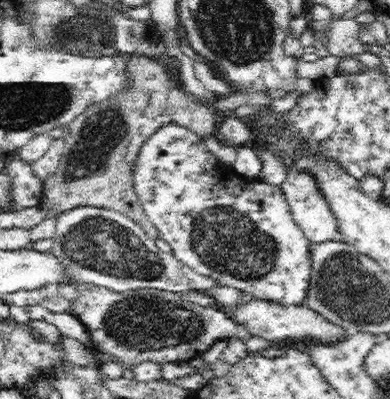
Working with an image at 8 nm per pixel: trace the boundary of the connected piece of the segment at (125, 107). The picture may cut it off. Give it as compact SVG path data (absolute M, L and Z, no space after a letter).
M144 55L128 56L130 71L132 71L132 86L123 92L115 101L107 101L91 106L87 113L77 117L69 127L63 157L57 171L44 179L43 197L39 207L43 210L43 219L51 224L64 213L76 207L100 207L112 209L135 220L145 227L146 233L154 240L160 238L160 231L155 224L151 224L148 215L142 207L136 192L135 168L142 145L165 125L173 123L167 113L167 93L174 86L165 71L165 66L159 61Z

